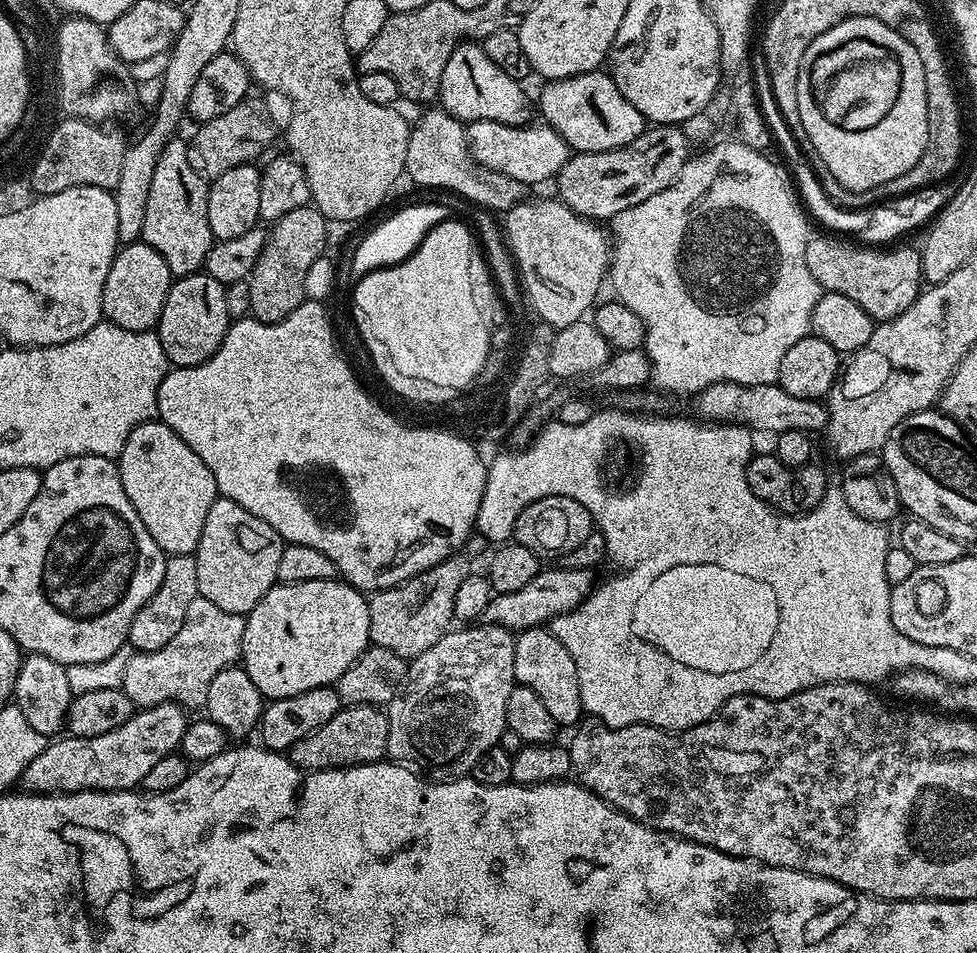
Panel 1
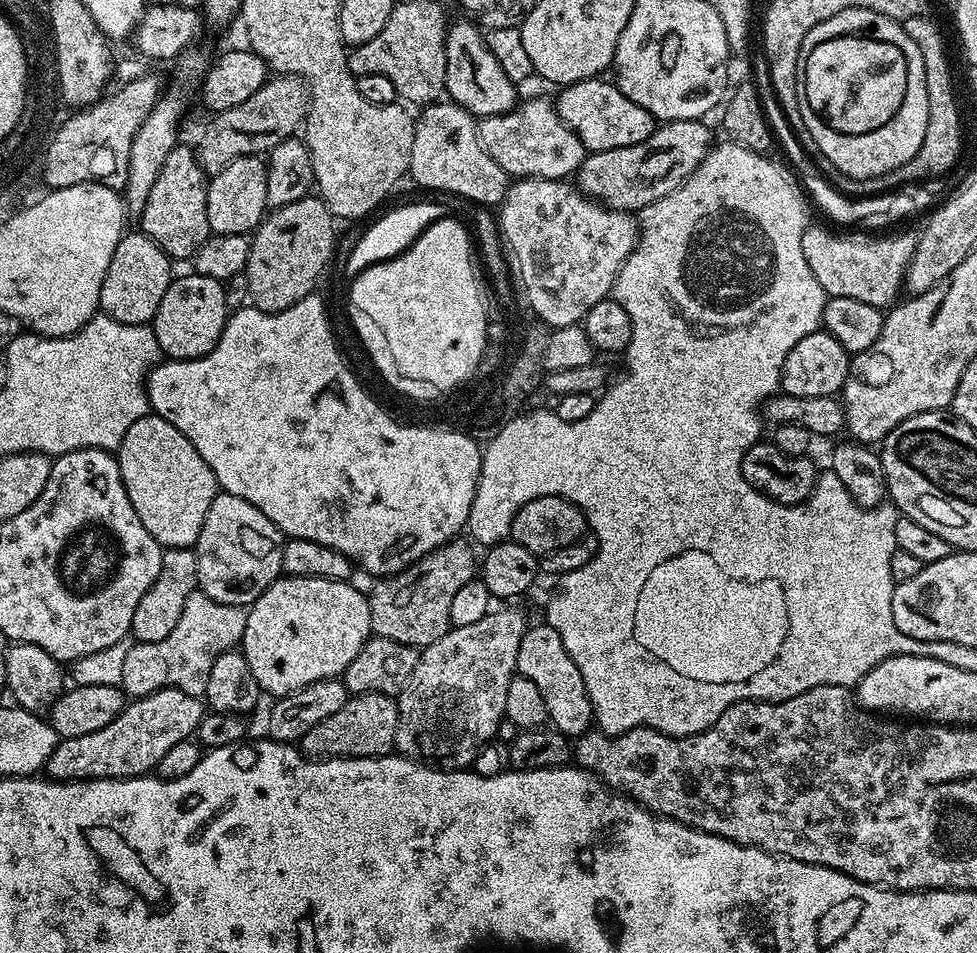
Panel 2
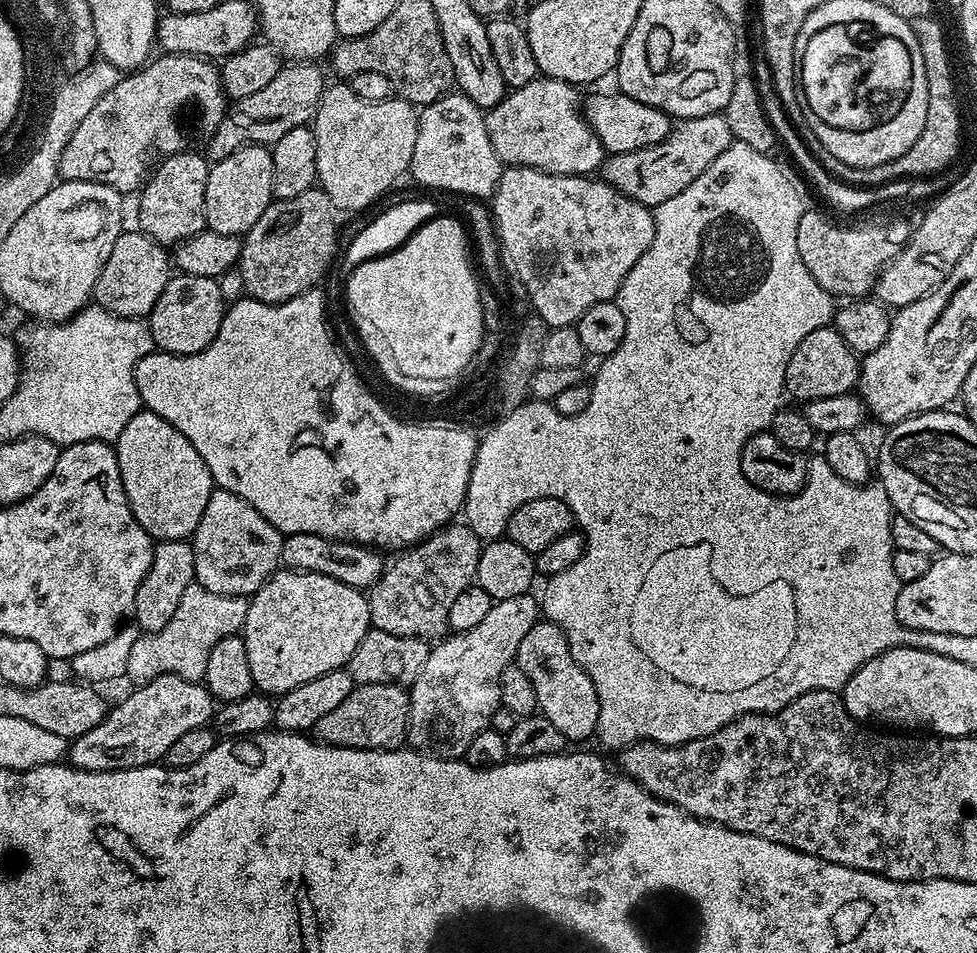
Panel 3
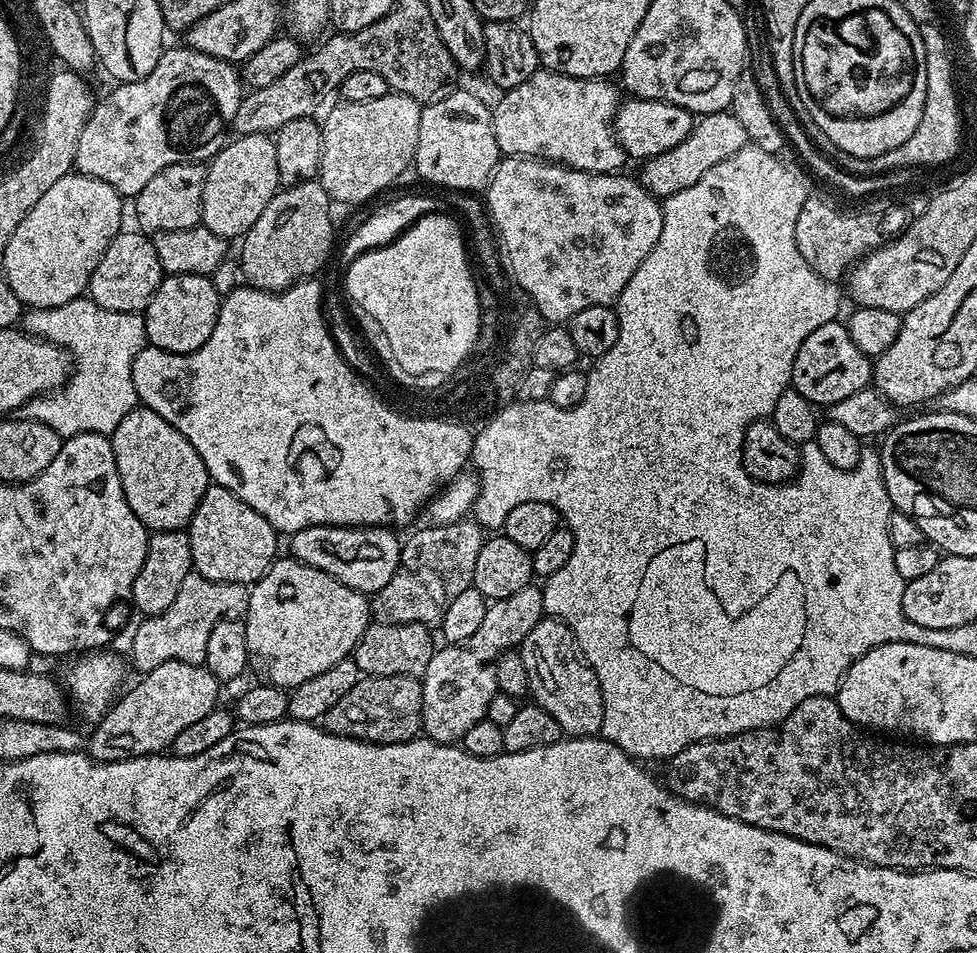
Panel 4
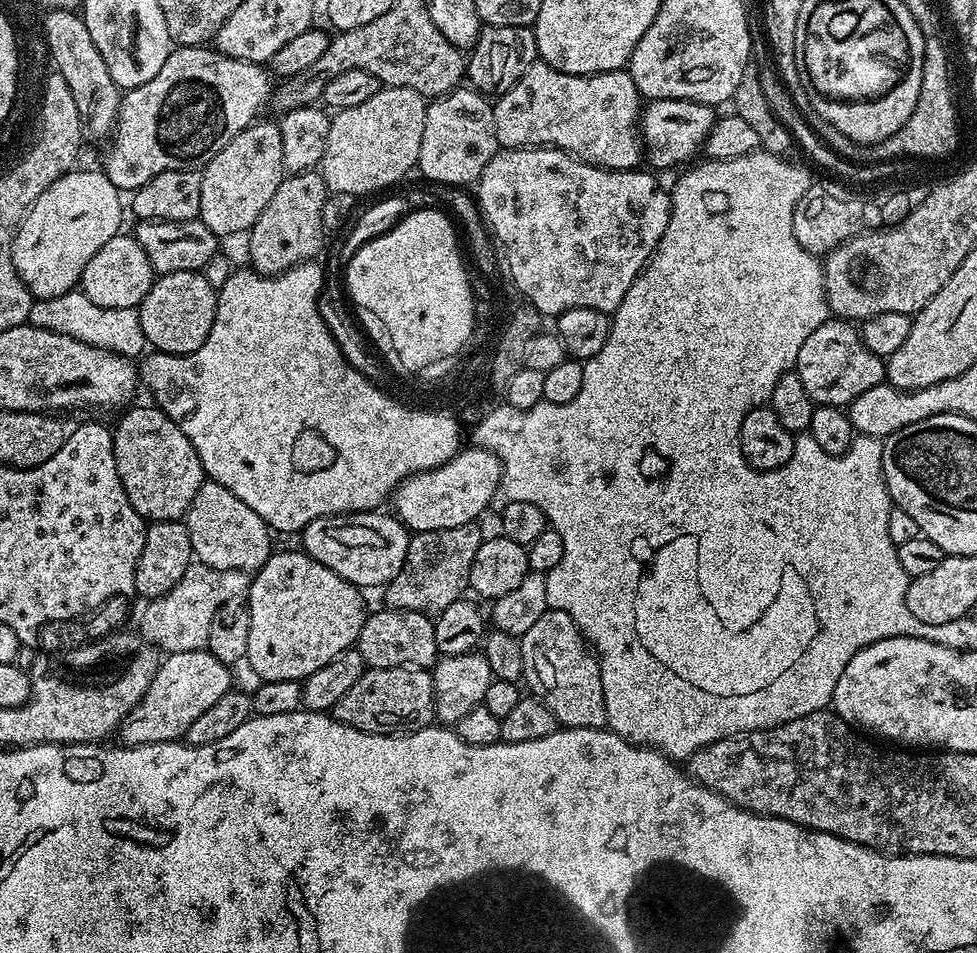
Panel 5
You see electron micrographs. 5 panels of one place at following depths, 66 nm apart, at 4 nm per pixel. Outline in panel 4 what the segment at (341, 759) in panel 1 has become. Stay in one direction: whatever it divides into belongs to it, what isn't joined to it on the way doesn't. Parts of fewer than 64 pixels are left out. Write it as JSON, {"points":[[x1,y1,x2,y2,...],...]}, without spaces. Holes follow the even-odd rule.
{"points":[[364,676,348,693,339,700,331,710,319,720,321,728,325,728,335,736,345,736,361,740,367,744,401,744,407,740,415,740,421,735,422,725,422,686,414,676]]}

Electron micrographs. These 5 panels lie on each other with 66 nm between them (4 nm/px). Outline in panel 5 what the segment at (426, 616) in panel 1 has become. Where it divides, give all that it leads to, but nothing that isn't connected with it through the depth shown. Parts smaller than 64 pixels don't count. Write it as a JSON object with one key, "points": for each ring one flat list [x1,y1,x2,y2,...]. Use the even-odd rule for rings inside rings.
{"points":[[479,523,454,526,450,530,426,530,417,532,409,539,406,562,402,570,383,589,384,604,400,611,420,612,433,618,439,616,450,602,461,599,468,588,470,565,485,533,480,533]]}

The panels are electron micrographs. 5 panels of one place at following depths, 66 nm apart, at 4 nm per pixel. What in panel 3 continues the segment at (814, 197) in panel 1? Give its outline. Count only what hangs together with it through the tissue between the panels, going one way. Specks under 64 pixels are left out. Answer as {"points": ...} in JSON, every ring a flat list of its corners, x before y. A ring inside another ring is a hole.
{"points":[[760,54,756,56,756,61,752,64,750,69,750,75,753,80,756,81,756,89,760,95,760,101,764,107,764,113,766,118,772,124,772,127,776,129,776,134,781,145,785,144,788,147,788,152,793,156,795,167,799,169,801,173,810,181,811,187,820,191,820,196,828,204,833,204,836,208,841,208,844,212,860,212,865,210,875,209,877,206,884,202,895,201,896,198,892,192,896,192,896,188,890,188,887,184,877,184,875,186,858,186,862,188,855,188,855,183,845,182,844,180,836,180,830,173,824,168,820,167,820,163,816,161,816,157,810,154,810,150,806,150,806,146,802,142,802,138,796,133,795,126,790,122,790,118,786,114,786,110,782,106,782,102,778,98,776,93,776,87,774,86,774,78,770,74,770,66,766,62,766,58]]}

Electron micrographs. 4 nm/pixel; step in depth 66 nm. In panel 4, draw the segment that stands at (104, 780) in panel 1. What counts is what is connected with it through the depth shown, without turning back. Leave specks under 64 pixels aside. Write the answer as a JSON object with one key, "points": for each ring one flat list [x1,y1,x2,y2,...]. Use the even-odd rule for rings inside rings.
{"points":[[177,660,162,662,162,666,143,673,139,679,136,688,129,687,109,708,107,714,101,720,95,721,93,728,96,729,93,730,92,737,89,735,86,740,87,755,93,760,105,764,163,753,171,749,174,738,178,738,181,730,188,729,193,722,199,722,204,715,210,714,210,710,218,706,219,700,216,699,220,696,221,681,217,680,214,674,210,674,203,664,187,664]]}

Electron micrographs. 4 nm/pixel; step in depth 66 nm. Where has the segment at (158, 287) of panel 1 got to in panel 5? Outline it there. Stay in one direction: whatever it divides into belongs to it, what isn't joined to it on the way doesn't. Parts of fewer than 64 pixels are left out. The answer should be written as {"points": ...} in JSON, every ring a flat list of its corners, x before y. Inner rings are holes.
{"points":[[117,234,86,262,86,270,82,270,79,291,94,302,94,306,102,306,110,310,126,310,127,308,139,309,146,294,150,292,150,286,154,279,154,273,150,266,150,258,146,258,146,250,138,246,135,235]]}

